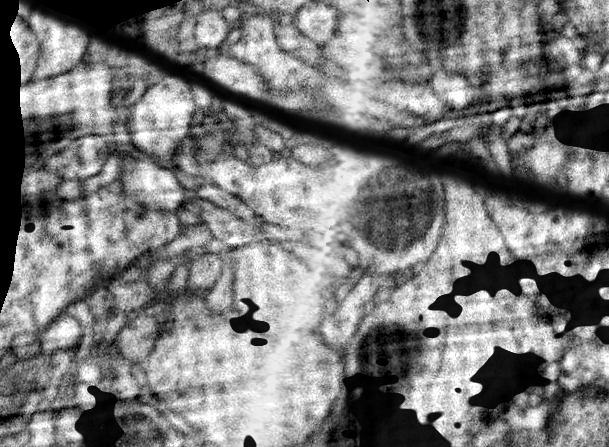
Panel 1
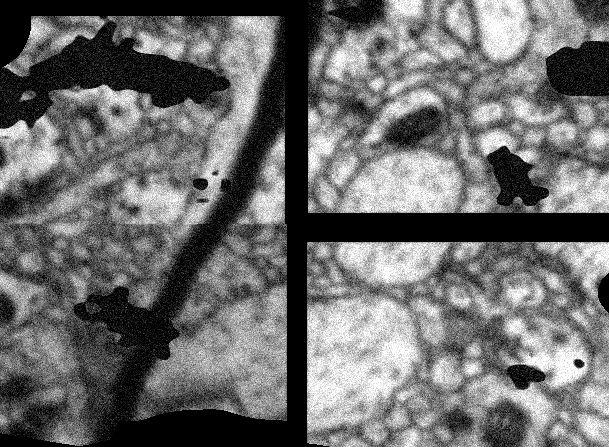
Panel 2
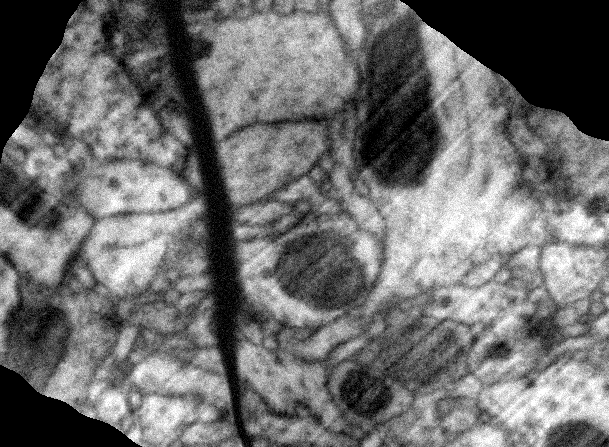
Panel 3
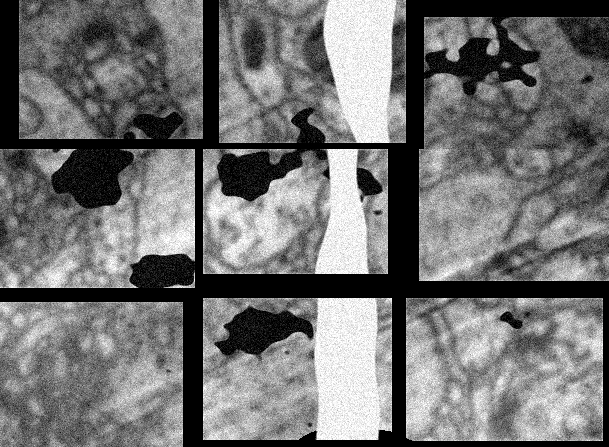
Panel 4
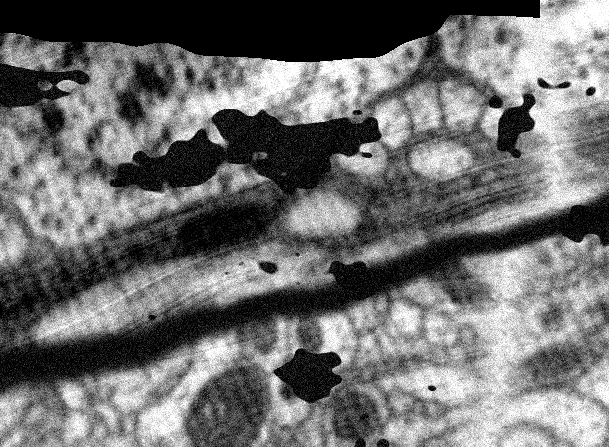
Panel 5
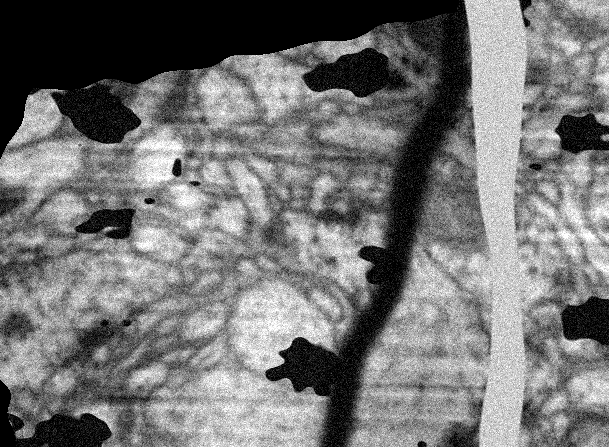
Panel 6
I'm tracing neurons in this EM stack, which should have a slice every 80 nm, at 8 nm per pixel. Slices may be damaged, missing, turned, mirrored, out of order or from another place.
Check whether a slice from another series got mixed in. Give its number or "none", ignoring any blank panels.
5

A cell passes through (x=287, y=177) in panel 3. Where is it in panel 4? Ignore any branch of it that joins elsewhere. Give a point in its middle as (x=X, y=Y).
(x=451, y=233)

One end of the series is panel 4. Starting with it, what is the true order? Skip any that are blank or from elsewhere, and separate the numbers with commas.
4, 2, 6, 1, 3

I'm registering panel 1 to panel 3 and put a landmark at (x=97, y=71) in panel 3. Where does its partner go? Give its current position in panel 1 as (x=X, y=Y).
(x=57, y=277)

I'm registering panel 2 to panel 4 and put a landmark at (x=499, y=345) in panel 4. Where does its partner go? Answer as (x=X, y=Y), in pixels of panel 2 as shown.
(x=464, y=343)

